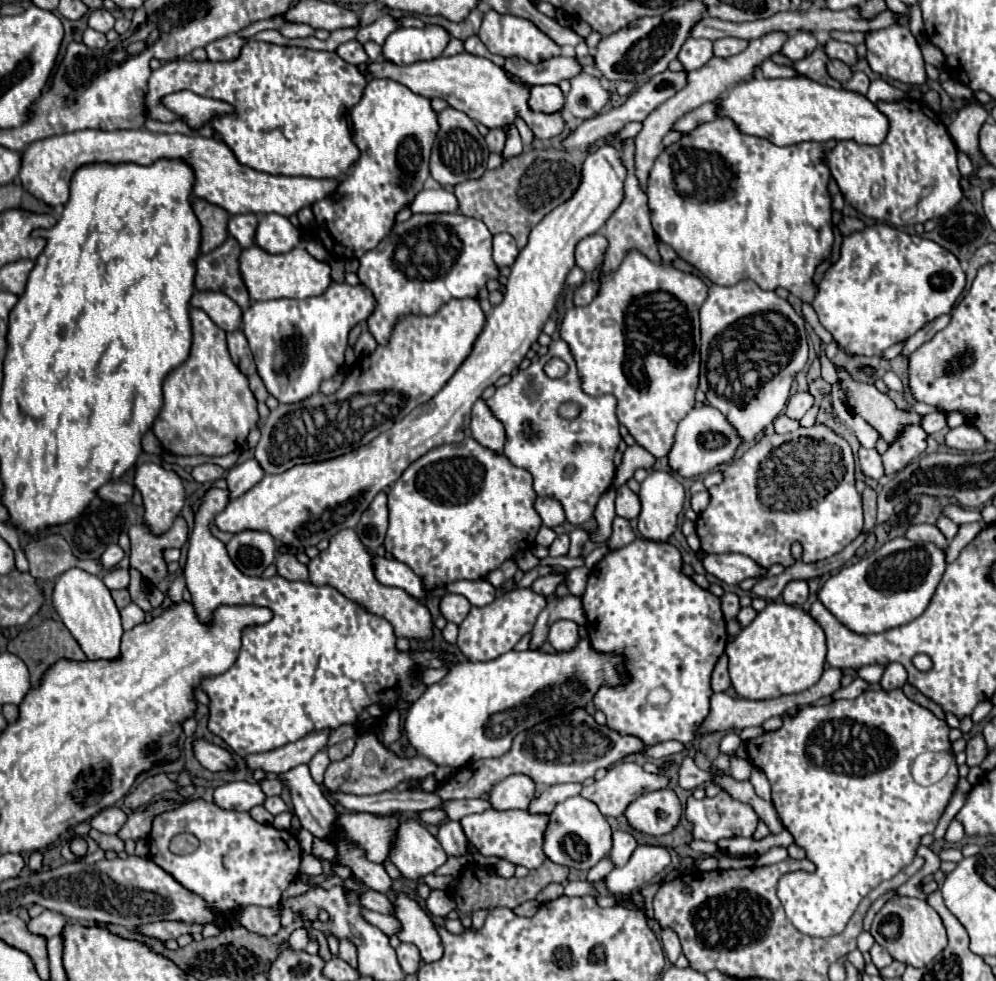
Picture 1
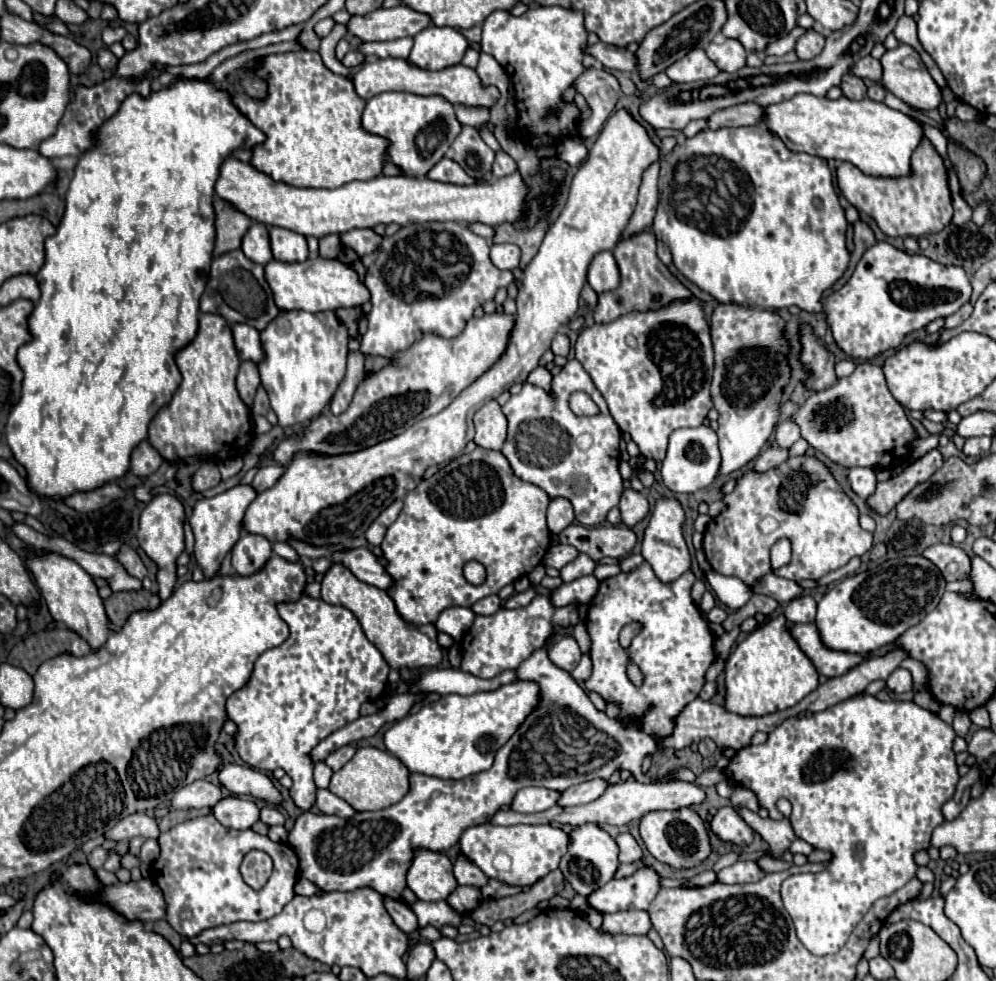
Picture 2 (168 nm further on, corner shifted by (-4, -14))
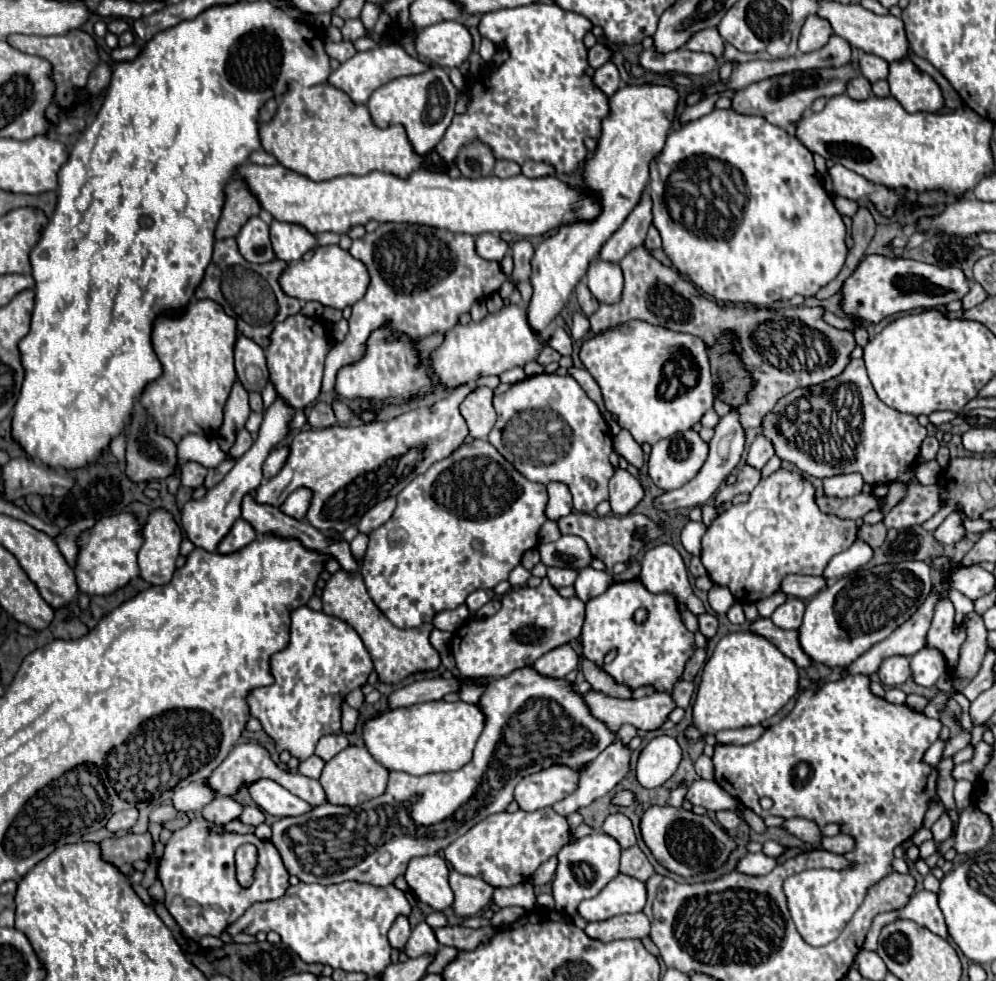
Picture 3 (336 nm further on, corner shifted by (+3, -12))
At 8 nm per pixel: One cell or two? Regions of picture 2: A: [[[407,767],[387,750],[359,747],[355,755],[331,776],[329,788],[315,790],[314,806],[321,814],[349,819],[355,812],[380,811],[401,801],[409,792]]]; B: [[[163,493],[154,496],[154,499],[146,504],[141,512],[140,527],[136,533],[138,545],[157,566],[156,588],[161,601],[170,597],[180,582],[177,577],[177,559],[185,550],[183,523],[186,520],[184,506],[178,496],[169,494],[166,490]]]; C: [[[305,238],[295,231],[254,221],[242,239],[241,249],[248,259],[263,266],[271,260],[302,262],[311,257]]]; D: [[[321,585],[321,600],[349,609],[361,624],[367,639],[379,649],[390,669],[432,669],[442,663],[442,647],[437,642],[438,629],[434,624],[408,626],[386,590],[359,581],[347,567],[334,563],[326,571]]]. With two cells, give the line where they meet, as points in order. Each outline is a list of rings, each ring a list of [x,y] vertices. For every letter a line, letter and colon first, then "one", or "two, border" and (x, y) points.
A: two, border (327, 788), (342, 798), (355, 811)
B: one
C: two, border (269, 227), (270, 249), (274, 259)
D: one

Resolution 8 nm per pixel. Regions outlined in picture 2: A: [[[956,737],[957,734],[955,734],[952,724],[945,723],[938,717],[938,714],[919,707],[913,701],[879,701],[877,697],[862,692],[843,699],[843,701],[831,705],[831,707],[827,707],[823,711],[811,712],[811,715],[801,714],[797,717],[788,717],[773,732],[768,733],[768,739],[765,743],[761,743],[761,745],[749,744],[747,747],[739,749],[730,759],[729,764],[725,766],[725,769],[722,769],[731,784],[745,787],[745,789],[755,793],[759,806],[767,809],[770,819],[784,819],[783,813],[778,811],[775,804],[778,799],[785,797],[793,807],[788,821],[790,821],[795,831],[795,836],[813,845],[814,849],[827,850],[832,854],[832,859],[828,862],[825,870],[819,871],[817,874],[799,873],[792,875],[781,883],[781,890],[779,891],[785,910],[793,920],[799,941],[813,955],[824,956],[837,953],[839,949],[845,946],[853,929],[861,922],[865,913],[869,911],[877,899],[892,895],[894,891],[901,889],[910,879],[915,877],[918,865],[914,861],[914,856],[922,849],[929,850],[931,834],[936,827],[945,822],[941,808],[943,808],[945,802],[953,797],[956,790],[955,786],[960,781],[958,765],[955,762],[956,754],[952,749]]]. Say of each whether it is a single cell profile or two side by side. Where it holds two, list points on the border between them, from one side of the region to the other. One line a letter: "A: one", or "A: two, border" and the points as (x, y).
A: one

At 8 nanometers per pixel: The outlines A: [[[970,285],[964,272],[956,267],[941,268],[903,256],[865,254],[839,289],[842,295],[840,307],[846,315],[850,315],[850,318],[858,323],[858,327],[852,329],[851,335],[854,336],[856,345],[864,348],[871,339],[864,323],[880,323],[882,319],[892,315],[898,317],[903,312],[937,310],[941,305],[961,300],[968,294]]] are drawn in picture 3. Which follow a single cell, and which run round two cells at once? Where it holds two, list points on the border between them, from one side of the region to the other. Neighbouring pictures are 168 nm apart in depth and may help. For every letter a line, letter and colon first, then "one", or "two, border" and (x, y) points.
A: one

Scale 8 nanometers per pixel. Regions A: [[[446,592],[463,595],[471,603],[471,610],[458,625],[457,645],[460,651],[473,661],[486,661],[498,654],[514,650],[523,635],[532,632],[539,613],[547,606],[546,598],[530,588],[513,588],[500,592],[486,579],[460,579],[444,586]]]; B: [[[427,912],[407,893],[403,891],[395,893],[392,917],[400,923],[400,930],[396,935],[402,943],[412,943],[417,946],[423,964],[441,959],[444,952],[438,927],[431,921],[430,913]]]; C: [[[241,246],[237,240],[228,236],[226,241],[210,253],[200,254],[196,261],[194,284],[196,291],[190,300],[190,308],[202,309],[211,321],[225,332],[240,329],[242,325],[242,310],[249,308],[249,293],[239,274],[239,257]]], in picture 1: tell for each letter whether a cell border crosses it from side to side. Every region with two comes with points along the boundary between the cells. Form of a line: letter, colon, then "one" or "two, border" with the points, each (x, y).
A: two, border (500, 592), (487, 604), (472, 606)
B: one
C: two, border (196, 290), (223, 292), (241, 310)

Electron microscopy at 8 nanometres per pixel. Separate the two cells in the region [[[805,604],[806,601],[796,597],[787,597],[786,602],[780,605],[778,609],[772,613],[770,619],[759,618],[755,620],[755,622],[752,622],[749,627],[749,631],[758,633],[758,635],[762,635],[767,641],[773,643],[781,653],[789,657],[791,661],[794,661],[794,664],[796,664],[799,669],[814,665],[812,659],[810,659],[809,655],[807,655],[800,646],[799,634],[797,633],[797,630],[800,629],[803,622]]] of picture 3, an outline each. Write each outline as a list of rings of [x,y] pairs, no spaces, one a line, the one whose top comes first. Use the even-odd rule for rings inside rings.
[[[787,597],[786,602],[772,613],[770,619],[782,629],[798,630],[803,622],[805,604],[806,601],[796,597]]]
[[[759,618],[751,623],[749,631],[758,633],[758,635],[766,638],[767,641],[773,643],[781,653],[784,653],[791,661],[794,661],[794,664],[799,669],[814,665],[812,659],[800,646],[797,630],[782,629],[774,625],[772,619]]]

